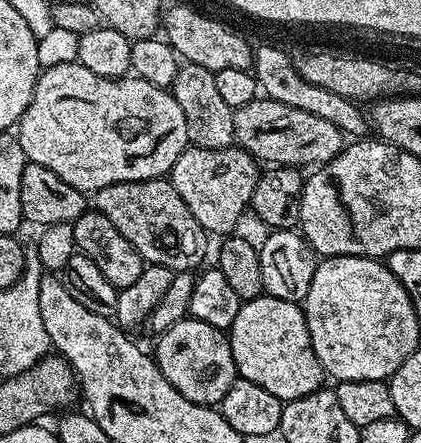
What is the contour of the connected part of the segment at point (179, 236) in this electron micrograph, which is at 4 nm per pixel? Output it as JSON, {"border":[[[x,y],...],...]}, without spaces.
{"border":[[[153,177],[147,181],[112,183],[93,194],[92,205],[112,222],[112,227],[116,227],[128,243],[132,243],[132,247],[136,247],[146,265],[194,271],[203,264],[208,234],[196,223],[196,215],[188,211],[188,203],[176,195],[176,187],[172,187],[170,180]]]}

